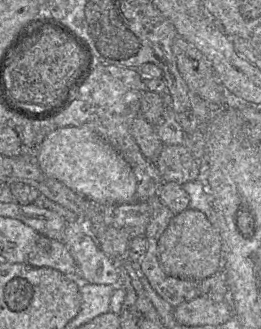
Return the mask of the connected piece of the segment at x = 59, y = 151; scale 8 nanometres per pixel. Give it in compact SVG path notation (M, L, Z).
M88 128L53 130L36 148L34 159L47 176L91 201L112 206L135 201L136 177L130 165L116 149Z

